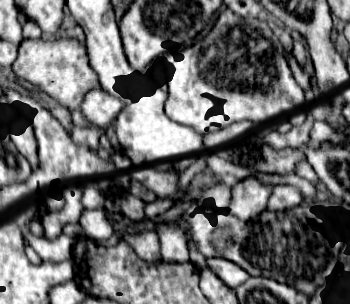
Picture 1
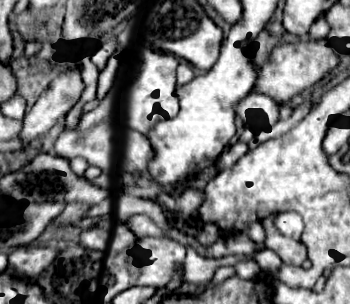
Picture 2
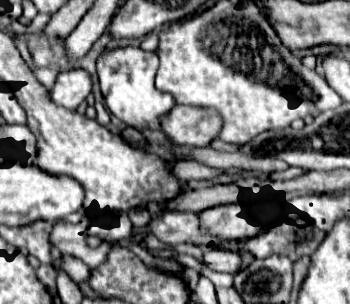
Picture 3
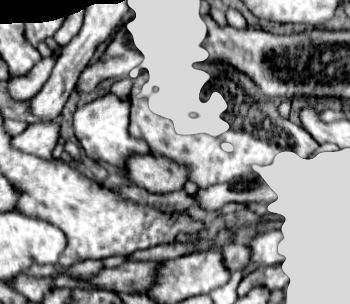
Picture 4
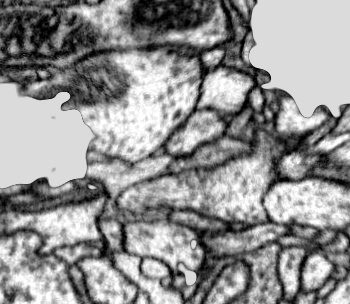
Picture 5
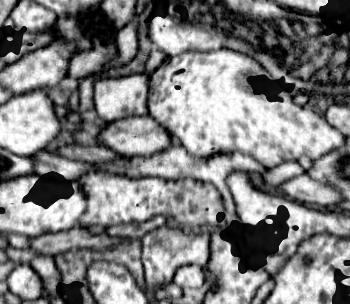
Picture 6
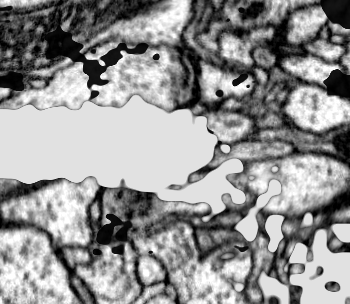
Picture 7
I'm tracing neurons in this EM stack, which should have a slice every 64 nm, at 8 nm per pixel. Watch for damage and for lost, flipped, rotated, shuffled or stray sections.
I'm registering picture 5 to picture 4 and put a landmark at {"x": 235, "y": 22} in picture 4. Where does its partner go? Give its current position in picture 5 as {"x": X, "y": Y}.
{"x": 89, "y": 1}

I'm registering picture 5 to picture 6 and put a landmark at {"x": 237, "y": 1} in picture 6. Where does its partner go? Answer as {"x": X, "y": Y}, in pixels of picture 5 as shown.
{"x": 114, "y": 5}

